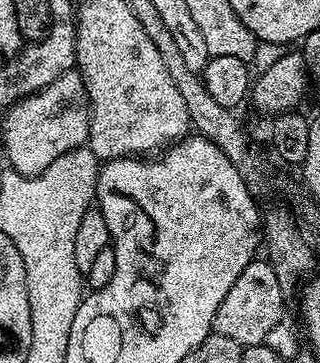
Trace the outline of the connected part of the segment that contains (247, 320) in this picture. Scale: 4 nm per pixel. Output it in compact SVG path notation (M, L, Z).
M268 261L249 263L236 277L232 289L228 289L224 301L220 301L220 309L216 309L214 331L224 337L232 337L240 346L255 347L265 343L268 333L278 323L283 322L286 311L287 292L283 291L276 277L274 267Z

